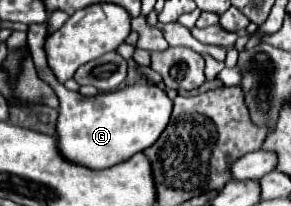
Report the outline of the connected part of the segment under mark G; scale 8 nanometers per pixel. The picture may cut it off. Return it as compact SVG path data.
M48 22L42 24L30 24L28 26L28 48L34 58L34 66L44 82L48 82L60 100L58 108L58 120L56 120L56 140L58 140L58 152L64 160L84 166L90 170L110 168L122 160L128 160L136 152L146 150L158 140L158 134L166 128L166 122L170 120L172 100L166 96L164 90L158 86L148 84L134 84L124 86L114 92L104 92L98 96L82 96L80 92L70 92L64 88L64 84L54 82L50 74L46 76L46 56L42 50L44 38L48 34Z

